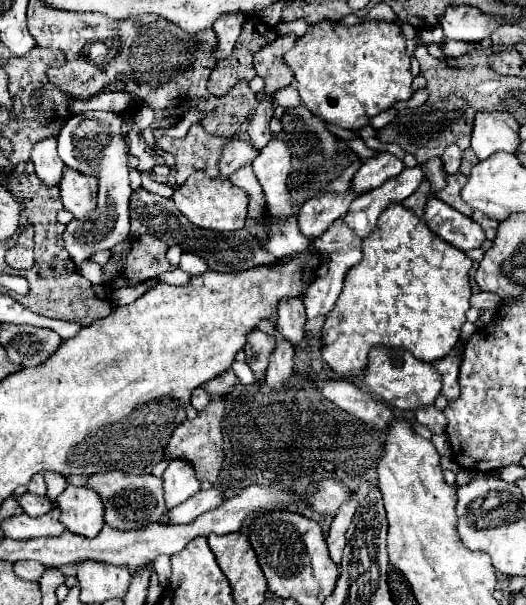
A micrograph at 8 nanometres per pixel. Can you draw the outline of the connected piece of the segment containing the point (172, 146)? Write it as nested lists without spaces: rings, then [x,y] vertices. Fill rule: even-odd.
[[[193,125],[189,129],[187,137],[173,139],[173,137],[163,135],[157,139],[157,145],[175,157],[175,167],[177,167],[175,181],[177,181],[177,185],[183,185],[187,181],[187,177],[197,169],[205,169],[205,173],[209,177],[219,177],[217,159],[221,155],[221,147],[227,141],[231,141],[231,139],[205,135],[205,131],[201,131],[201,127]]]

